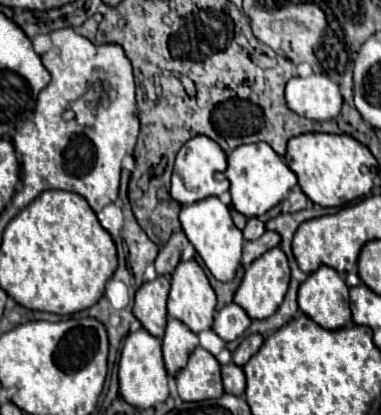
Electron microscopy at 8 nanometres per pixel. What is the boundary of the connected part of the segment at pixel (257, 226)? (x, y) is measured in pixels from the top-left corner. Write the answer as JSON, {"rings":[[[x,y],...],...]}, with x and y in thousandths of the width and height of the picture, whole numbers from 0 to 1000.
{"rings":[[[654,528],[654,533],[648,533],[648,547],[638,552],[638,571],[643,571],[648,581],[680,576],[690,561],[696,561],[696,542],[690,542],[680,528]]]}

